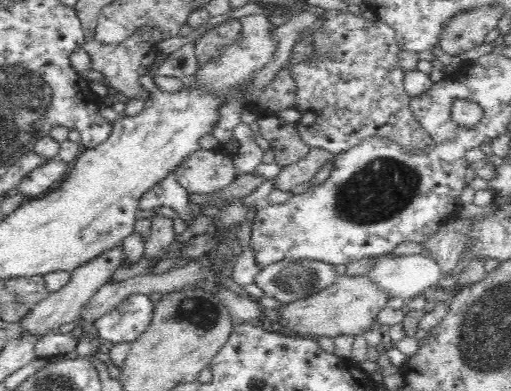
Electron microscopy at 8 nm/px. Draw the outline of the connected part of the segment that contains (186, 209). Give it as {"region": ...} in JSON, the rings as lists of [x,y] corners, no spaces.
{"region":[[[174,171],[139,199],[139,209],[158,207],[171,207],[186,222],[186,227],[195,225],[196,207],[189,202],[189,192],[178,184]]]}

